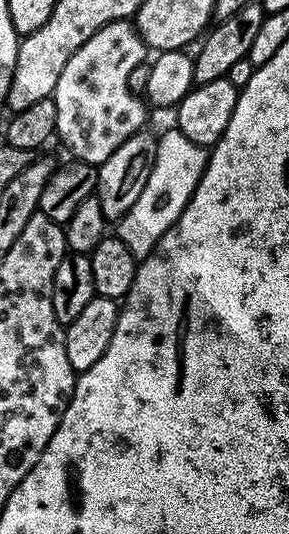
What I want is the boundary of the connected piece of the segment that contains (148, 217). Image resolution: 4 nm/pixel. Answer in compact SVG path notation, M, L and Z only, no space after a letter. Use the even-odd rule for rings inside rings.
M169 128L165 135L157 138L157 151L155 152L154 167L147 178L147 184L139 198L131 206L129 211L116 223L116 237L131 248L131 252L138 260L146 258L159 244L159 240L179 220L183 208L191 200L195 188L205 171L207 161L206 147L199 144L191 144L183 132L175 128Z

